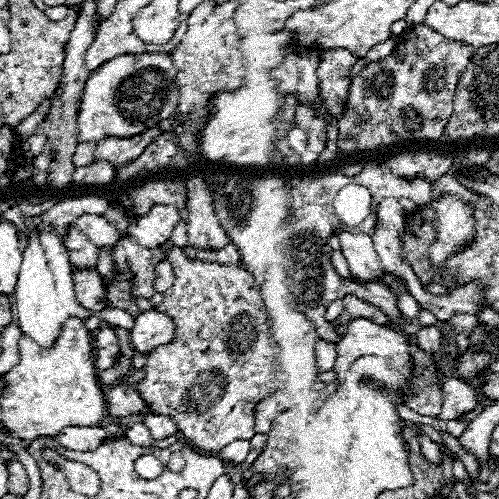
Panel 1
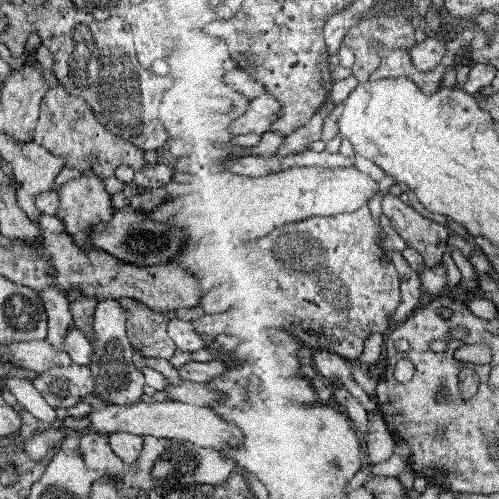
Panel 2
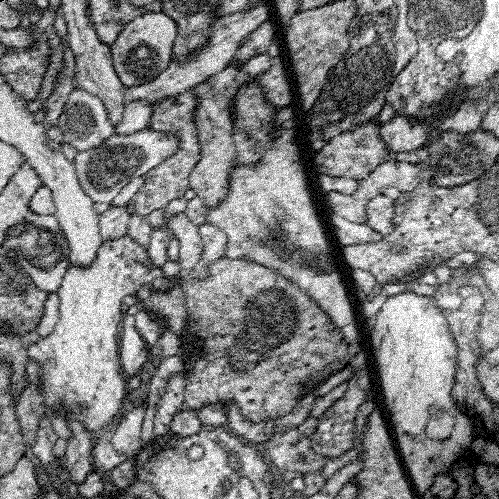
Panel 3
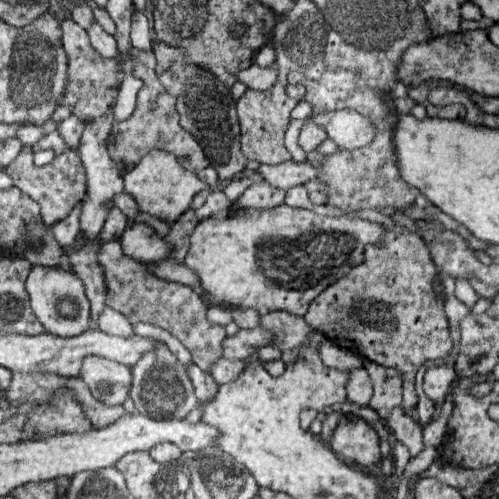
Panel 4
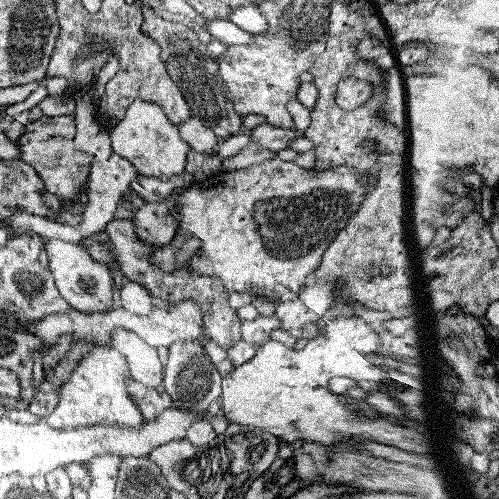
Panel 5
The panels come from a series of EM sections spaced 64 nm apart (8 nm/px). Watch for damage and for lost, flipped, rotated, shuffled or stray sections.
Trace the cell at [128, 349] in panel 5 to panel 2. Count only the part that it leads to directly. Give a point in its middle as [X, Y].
[63, 386]

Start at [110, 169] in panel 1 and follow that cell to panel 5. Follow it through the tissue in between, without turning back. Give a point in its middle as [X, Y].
[134, 299]

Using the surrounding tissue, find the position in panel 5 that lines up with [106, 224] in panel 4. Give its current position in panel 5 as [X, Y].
[121, 201]

